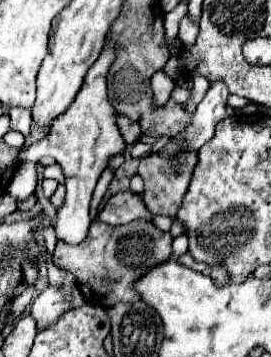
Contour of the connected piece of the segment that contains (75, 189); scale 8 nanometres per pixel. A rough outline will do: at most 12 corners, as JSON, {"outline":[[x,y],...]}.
{"outline":[[102,49],[84,85],[24,161],[50,155],[62,167],[66,199],[56,241],[78,245],[108,157],[126,143],[114,123]]}

